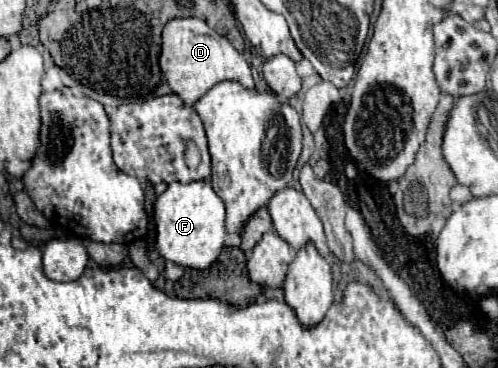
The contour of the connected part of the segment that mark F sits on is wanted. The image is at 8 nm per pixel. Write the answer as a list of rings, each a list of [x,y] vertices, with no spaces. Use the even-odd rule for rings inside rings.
[[[196,180],[190,184],[174,182],[168,184],[166,192],[156,198],[154,204],[156,220],[156,250],[168,262],[180,264],[184,268],[204,270],[220,254],[226,238],[224,228],[224,202],[212,190],[210,182]]]

